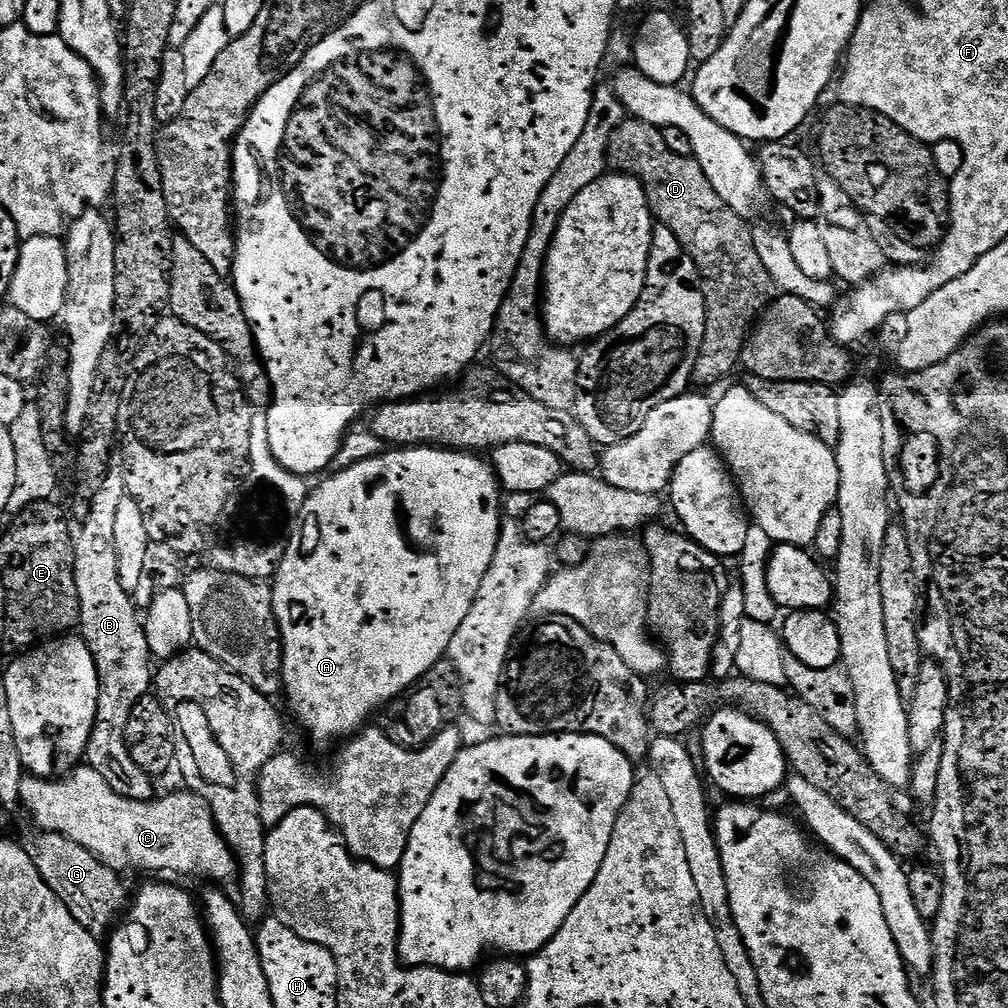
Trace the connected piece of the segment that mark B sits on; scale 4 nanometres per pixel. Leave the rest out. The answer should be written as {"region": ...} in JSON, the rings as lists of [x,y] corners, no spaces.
{"region":[[[120,466],[108,471],[102,490],[94,494],[88,518],[81,527],[84,529],[75,537],[74,578],[78,582],[80,599],[78,632],[88,644],[100,675],[98,710],[90,734],[86,764],[98,770],[119,795],[149,801],[154,796],[153,777],[134,766],[134,758],[130,758],[130,750],[126,746],[126,722],[130,722],[130,710],[134,710],[142,697],[149,695],[154,684],[154,657],[146,642],[141,617],[136,617],[133,597],[122,586],[118,570],[114,521],[118,515],[118,502],[122,502],[126,494],[124,473],[125,469]]]}

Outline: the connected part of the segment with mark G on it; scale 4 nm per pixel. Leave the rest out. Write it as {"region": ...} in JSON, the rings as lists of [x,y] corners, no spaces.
{"region":[[[41,831],[38,836],[34,859],[42,878],[48,883],[50,890],[58,894],[58,898],[83,928],[87,928],[97,938],[103,937],[104,928],[111,929],[130,904],[130,892],[128,896],[120,881],[121,873],[108,868],[90,850],[84,849],[68,837],[46,831]]]}

